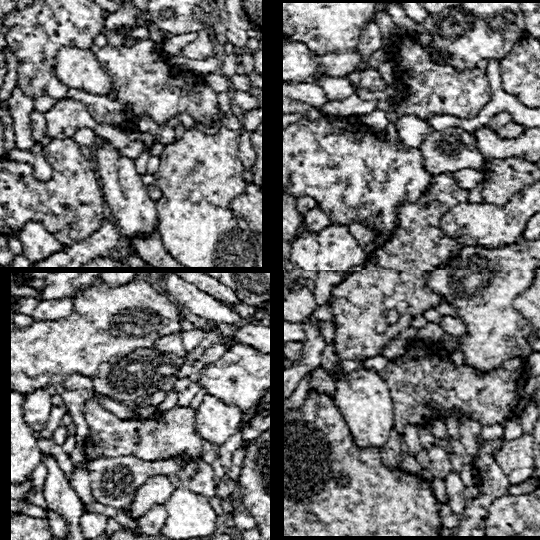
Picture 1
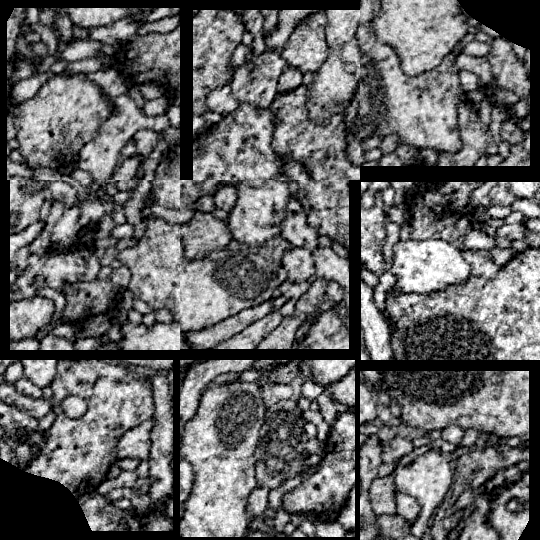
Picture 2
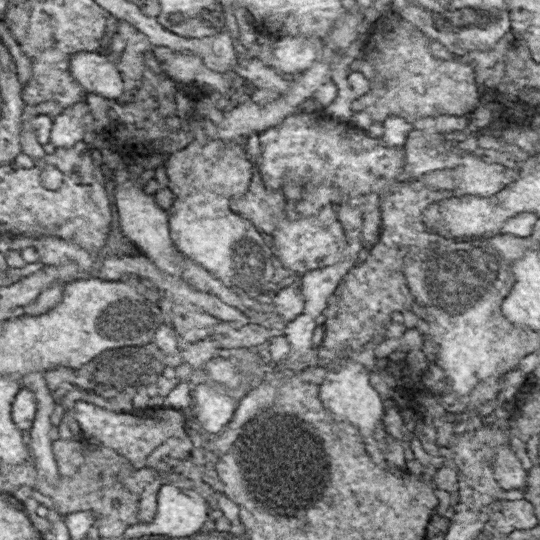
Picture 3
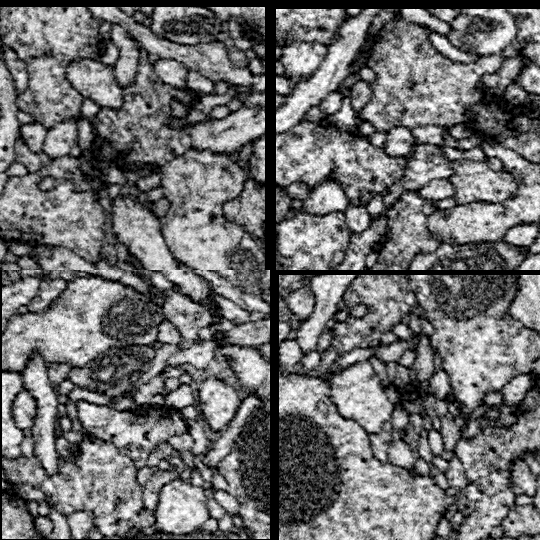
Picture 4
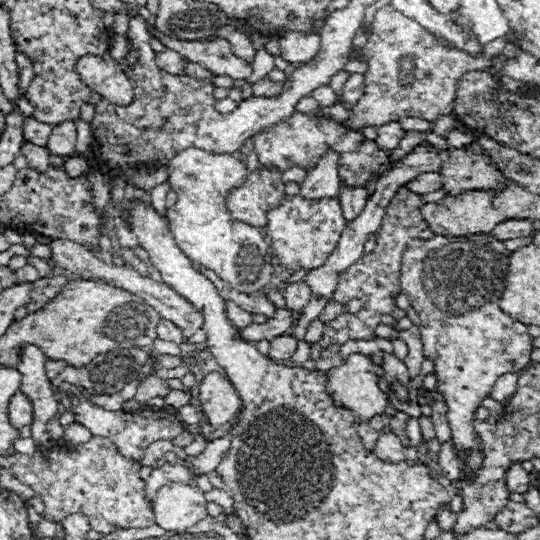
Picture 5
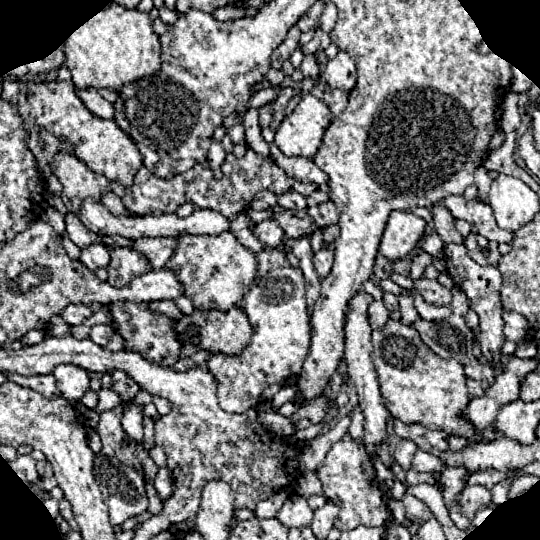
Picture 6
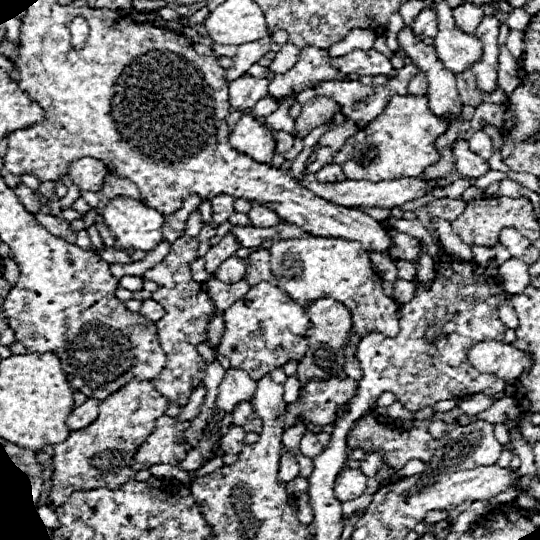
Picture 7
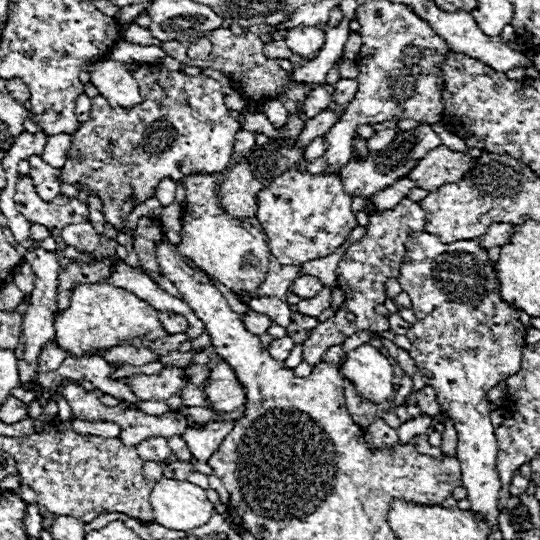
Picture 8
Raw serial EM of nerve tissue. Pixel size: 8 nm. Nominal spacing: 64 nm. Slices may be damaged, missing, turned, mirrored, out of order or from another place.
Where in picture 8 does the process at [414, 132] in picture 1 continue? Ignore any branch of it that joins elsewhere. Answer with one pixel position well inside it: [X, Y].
[383, 138]

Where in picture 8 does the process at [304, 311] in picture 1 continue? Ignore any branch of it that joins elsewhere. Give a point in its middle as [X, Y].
[306, 287]

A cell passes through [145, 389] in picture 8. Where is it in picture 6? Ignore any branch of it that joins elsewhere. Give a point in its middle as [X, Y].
[433, 292]

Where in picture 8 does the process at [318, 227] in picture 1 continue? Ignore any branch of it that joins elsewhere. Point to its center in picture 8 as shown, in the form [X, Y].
[394, 83]

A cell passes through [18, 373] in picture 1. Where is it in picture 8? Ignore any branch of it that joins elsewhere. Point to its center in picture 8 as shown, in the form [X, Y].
[100, 317]

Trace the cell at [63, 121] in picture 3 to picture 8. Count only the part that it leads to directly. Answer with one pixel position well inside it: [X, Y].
[56, 153]

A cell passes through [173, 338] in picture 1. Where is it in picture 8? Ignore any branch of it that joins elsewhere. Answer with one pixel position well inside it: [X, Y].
[175, 324]

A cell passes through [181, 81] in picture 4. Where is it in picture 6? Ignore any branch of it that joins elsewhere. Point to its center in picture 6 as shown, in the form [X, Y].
[163, 483]

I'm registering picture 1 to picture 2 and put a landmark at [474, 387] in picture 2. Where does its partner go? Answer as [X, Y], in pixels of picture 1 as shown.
[297, 505]

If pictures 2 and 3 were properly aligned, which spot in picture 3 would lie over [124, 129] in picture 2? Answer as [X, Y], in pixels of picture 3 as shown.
[325, 65]

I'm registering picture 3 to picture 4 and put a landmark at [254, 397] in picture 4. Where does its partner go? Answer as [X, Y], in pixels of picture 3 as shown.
[252, 398]

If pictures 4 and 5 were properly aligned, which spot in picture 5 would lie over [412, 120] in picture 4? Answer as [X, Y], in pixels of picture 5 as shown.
[406, 112]

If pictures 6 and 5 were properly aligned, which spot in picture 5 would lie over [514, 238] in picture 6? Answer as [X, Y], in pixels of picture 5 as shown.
[149, 484]

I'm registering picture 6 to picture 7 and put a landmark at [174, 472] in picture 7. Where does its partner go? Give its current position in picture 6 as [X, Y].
[56, 203]

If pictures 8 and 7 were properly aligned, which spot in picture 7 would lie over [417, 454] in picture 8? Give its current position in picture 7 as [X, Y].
[53, 180]

